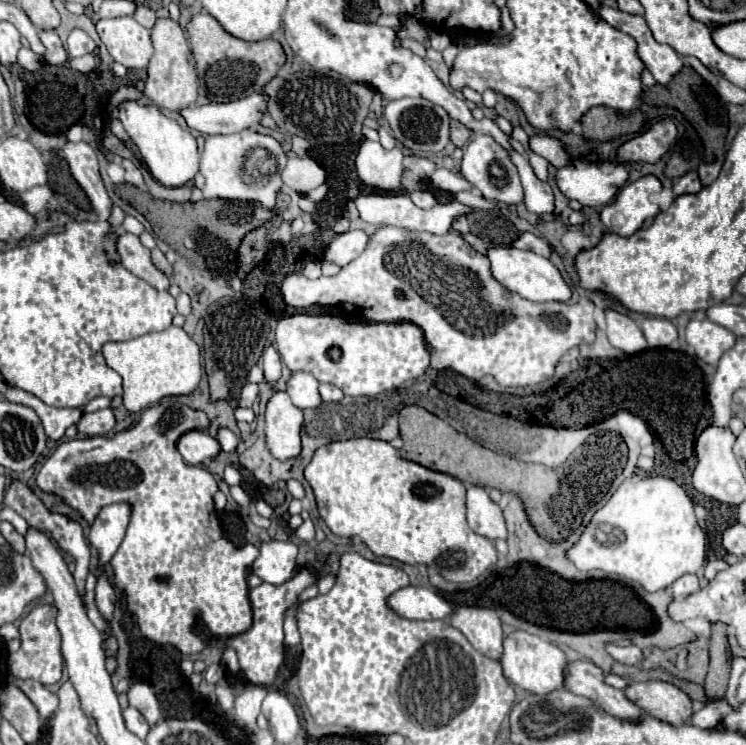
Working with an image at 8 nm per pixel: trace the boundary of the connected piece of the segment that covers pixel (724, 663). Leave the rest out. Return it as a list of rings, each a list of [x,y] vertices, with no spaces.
[[[712,624],[712,636],[710,636],[710,668],[704,682],[704,690],[710,698],[724,696],[728,688],[730,678],[730,650],[728,650],[728,638],[726,638],[726,626],[724,624]]]

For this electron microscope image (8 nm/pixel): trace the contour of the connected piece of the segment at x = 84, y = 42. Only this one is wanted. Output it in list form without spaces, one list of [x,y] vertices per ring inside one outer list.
[[[72,30],[66,40],[66,52],[70,58],[78,58],[84,54],[92,54],[96,50],[96,42],[84,30]]]

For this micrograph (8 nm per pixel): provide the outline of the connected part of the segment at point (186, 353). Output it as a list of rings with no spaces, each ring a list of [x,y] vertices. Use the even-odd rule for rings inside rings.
[[[178,326],[150,332],[126,342],[108,342],[102,348],[106,364],[124,380],[124,406],[130,412],[146,410],[166,396],[190,396],[200,384],[200,348]]]

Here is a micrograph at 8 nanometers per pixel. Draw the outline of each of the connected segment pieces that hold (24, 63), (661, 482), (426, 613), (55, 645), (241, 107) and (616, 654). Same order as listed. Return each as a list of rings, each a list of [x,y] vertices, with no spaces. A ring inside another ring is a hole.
[[[22,47],[18,52],[17,63],[27,71],[36,71],[40,69],[44,62],[42,58],[34,53],[30,48]]]
[[[646,476],[640,480],[626,480],[616,494],[600,508],[592,522],[586,526],[578,544],[568,552],[568,558],[578,570],[604,570],[620,578],[632,578],[640,582],[646,590],[658,592],[668,588],[684,574],[696,574],[706,560],[706,536],[696,522],[694,504],[688,494],[672,478],[666,476]]]
[[[408,586],[388,598],[388,606],[410,620],[444,620],[450,618],[454,606],[434,588]]]
[[[40,604],[36,606],[22,622],[20,622],[20,650],[10,654],[8,658],[8,668],[12,676],[28,678],[28,680],[38,680],[44,686],[56,684],[62,678],[62,668],[64,668],[64,658],[62,658],[62,636],[60,630],[56,628],[56,606],[54,604]]]
[[[254,92],[236,102],[210,102],[206,106],[190,106],[182,110],[188,126],[204,134],[234,134],[256,126],[266,114],[268,96]]]
[[[608,644],[606,650],[608,650],[608,654],[610,654],[616,662],[628,664],[628,666],[640,666],[640,662],[642,662],[642,658],[644,658],[644,654],[642,654],[642,650],[640,650],[638,646],[624,646],[624,648],[620,648],[620,646]]]

